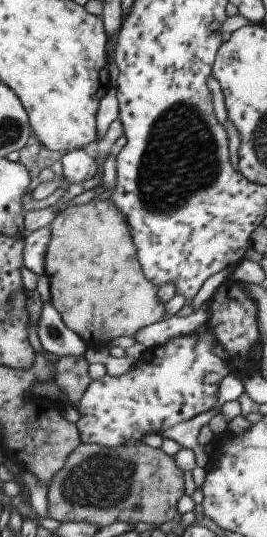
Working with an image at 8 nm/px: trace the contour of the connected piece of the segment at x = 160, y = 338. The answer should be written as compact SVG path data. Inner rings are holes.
M208 302L198 307L194 313L190 313L188 317L178 317L176 314L166 321L156 322L140 332L134 333L133 338L136 343L144 345L147 349L154 346L162 346L164 343L178 337L178 335L191 334L198 327L208 326Z

